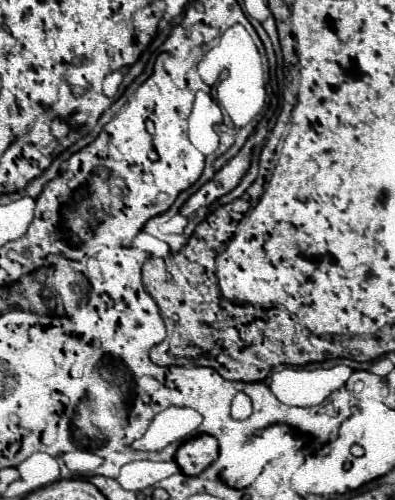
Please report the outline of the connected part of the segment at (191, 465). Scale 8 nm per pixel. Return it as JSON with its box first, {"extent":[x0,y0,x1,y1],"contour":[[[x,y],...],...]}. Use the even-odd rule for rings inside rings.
{"extent":[175,434,219,476],"contour":[[[201,434],[185,440],[179,446],[175,454],[175,462],[179,464],[183,474],[195,476],[195,474],[201,474],[217,458],[217,454],[219,454],[217,440],[209,434]]]}

